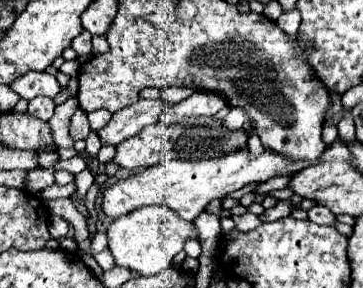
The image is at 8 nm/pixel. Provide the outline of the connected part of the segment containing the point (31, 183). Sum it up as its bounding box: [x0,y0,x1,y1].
[26,169,54,191]

